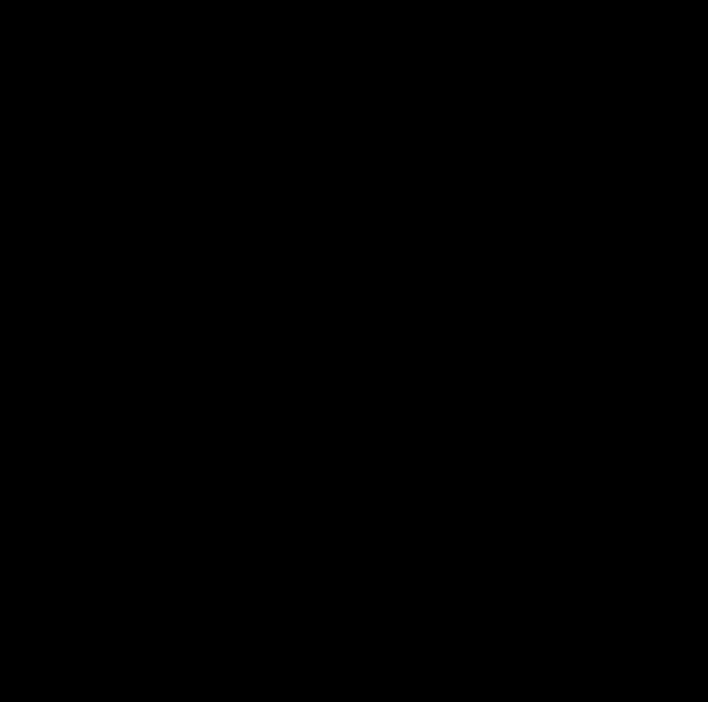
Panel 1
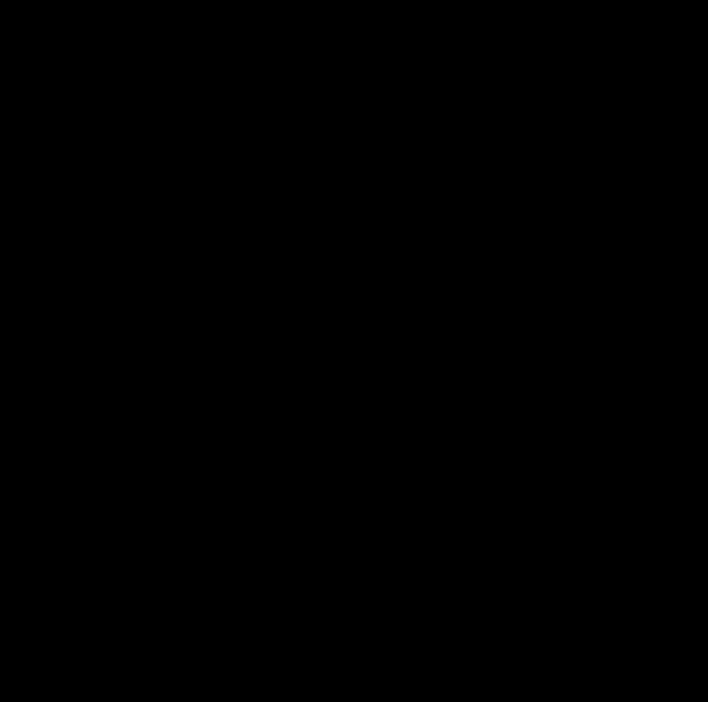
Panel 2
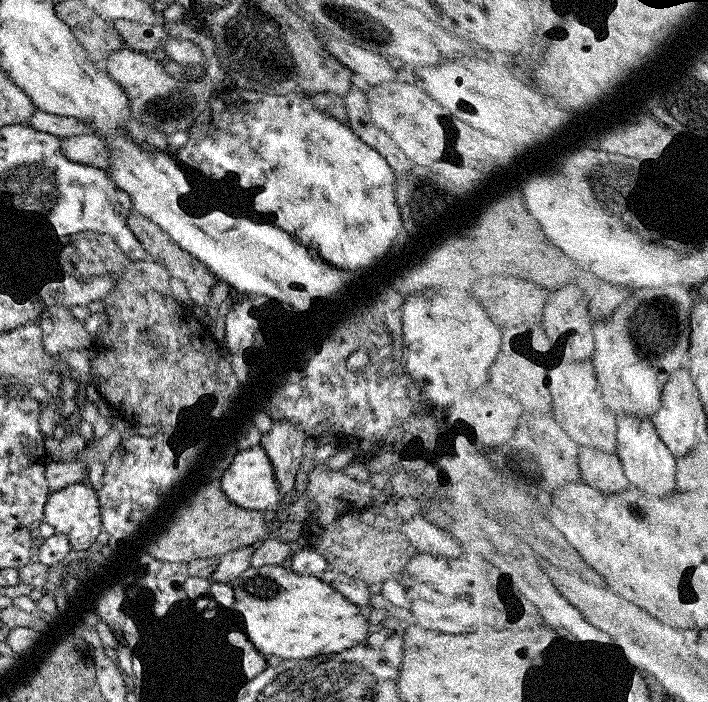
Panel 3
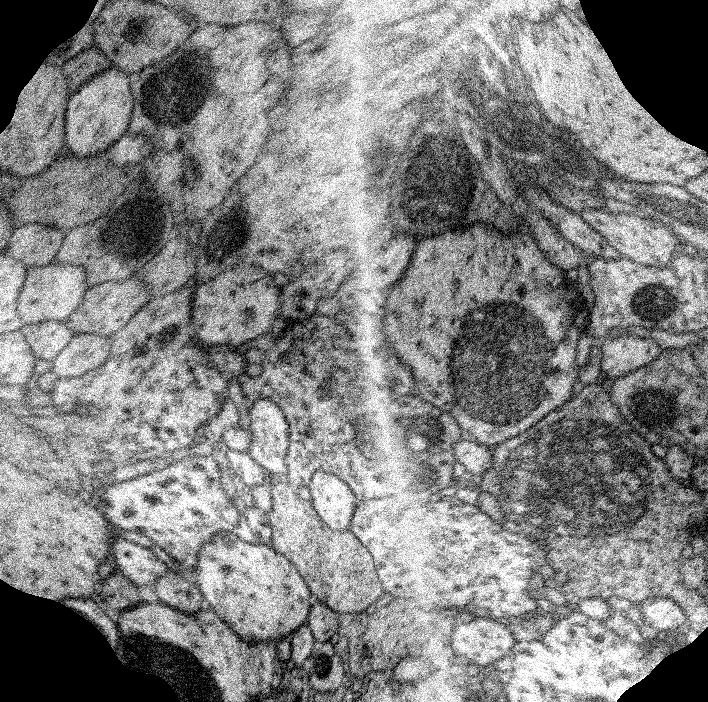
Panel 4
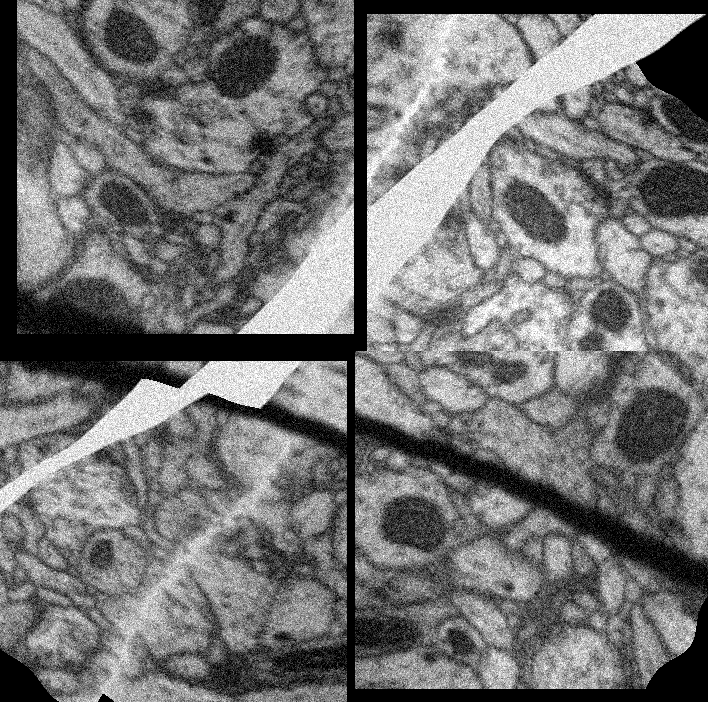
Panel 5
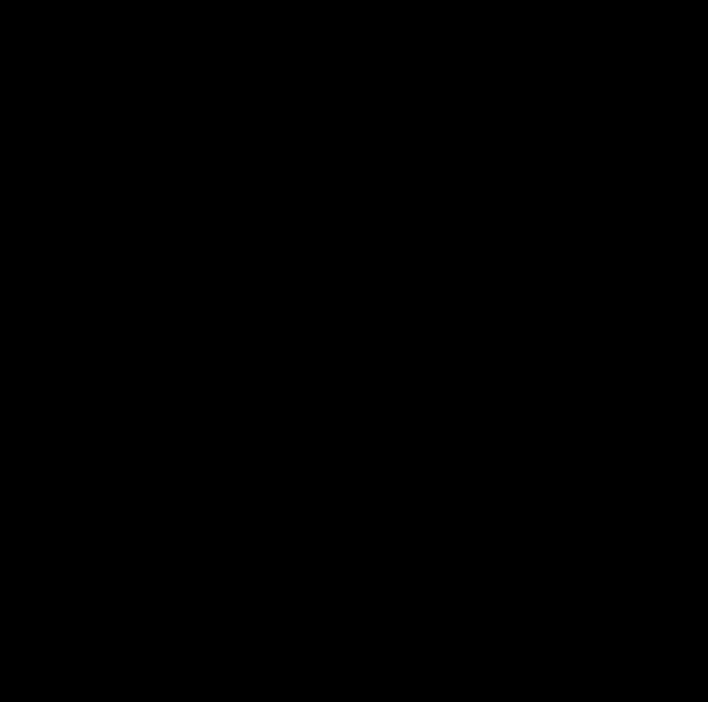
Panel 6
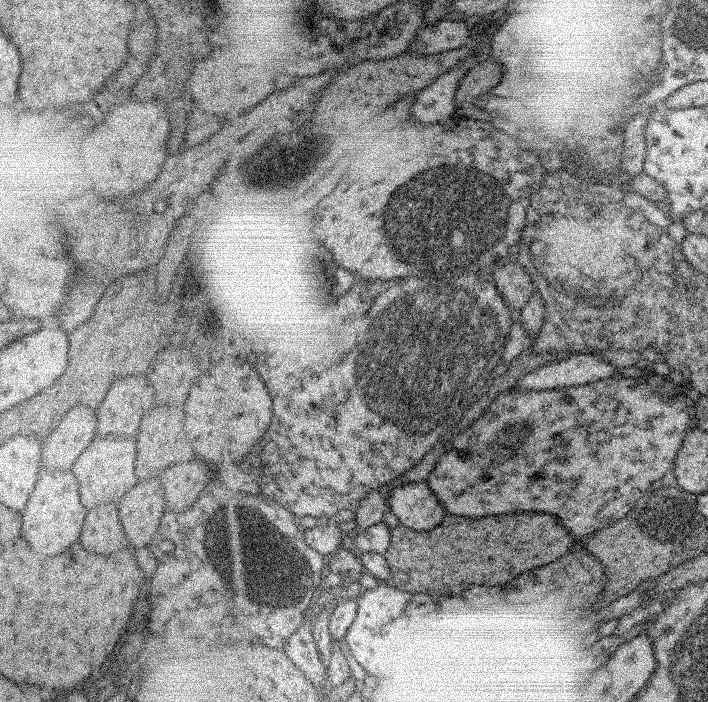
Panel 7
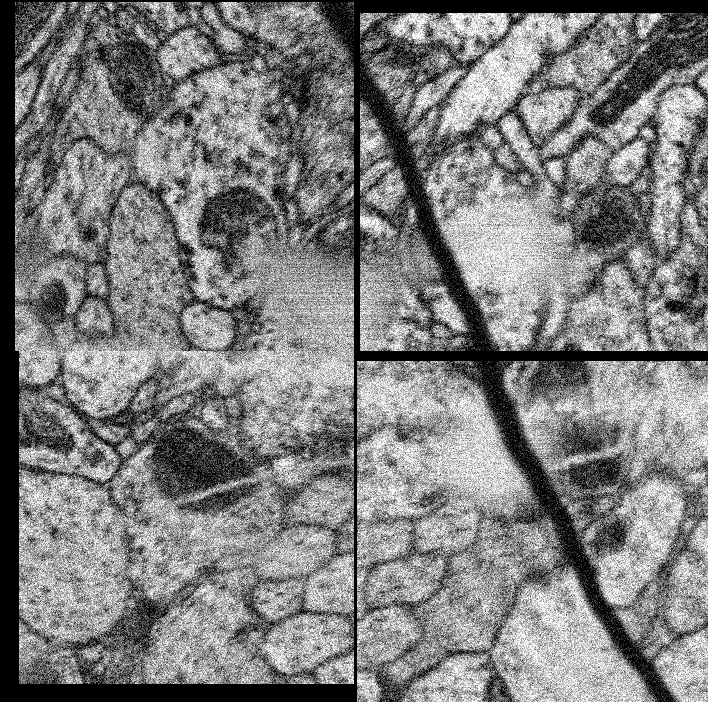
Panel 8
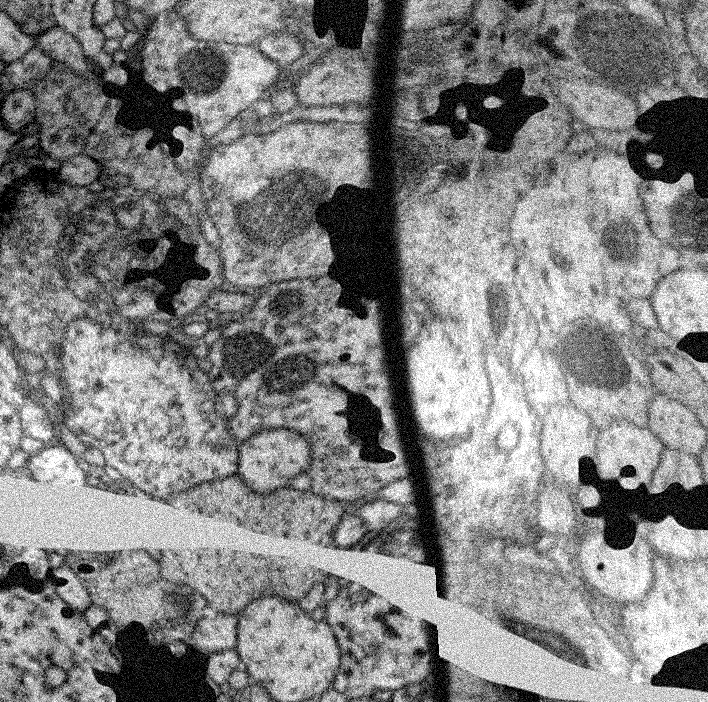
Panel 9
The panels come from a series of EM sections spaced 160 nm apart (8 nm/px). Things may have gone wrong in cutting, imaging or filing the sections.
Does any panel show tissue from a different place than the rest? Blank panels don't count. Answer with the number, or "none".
5

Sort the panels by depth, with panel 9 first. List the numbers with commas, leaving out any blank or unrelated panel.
9, 4, 7, 8, 3

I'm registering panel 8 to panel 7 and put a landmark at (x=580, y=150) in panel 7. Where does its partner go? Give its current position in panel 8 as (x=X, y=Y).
(x=486, y=97)

